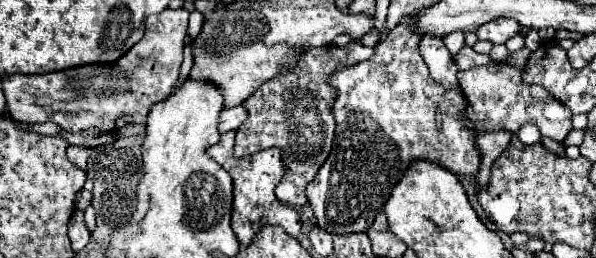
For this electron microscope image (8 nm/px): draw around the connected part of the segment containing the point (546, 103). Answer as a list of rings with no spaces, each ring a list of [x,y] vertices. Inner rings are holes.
[[[489,63],[485,67],[475,67],[457,73],[459,87],[467,99],[467,119],[475,123],[477,131],[511,131],[517,133],[523,123],[533,123],[539,127],[541,135],[555,141],[563,141],[571,131],[571,111],[563,107],[551,93],[543,87],[527,85],[523,81],[523,71],[509,63]]]

